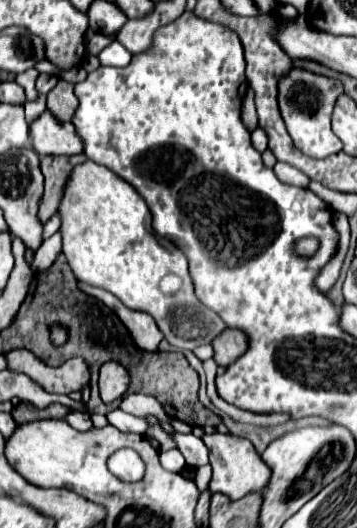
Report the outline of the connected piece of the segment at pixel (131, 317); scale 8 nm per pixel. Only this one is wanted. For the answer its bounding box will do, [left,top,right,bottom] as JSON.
[77,281,163,351]

